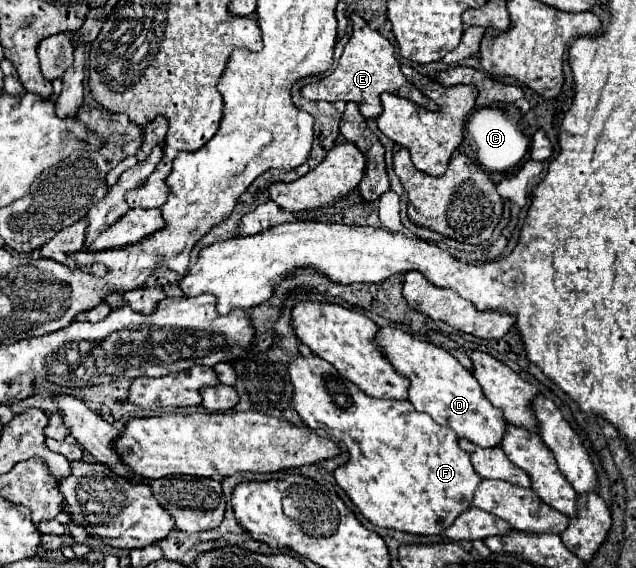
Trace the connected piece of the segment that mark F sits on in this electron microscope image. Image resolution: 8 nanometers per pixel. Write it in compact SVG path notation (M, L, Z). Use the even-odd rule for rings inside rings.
M309 355L309 357L295 357L289 367L287 367L287 373L289 373L289 379L293 383L293 397L291 397L291 405L293 409L299 413L299 417L303 419L305 425L309 425L311 429L323 429L329 437L341 441L347 451L349 451L349 459L345 465L337 467L335 469L335 479L337 479L337 485L347 493L347 497L355 503L355 507L373 523L373 525L379 525L379 527L389 527L389 529L395 529L395 531L405 531L405 533L413 533L413 535L439 535L445 527L449 527L455 517L463 511L467 511L471 507L471 501L473 501L473 493L475 489L479 487L481 483L481 477L475 473L471 461L469 461L469 453L459 449L457 445L457 435L449 429L449 427L443 427L443 425L437 425L429 415L425 413L419 413L415 411L415 407L411 407L411 401L395 401L395 399L389 399L389 401L381 401L381 399L375 399L375 397L369 397L365 391L361 391L355 383L347 381L345 377L341 377L335 367L331 367L331 363L319 359L317 355Z

